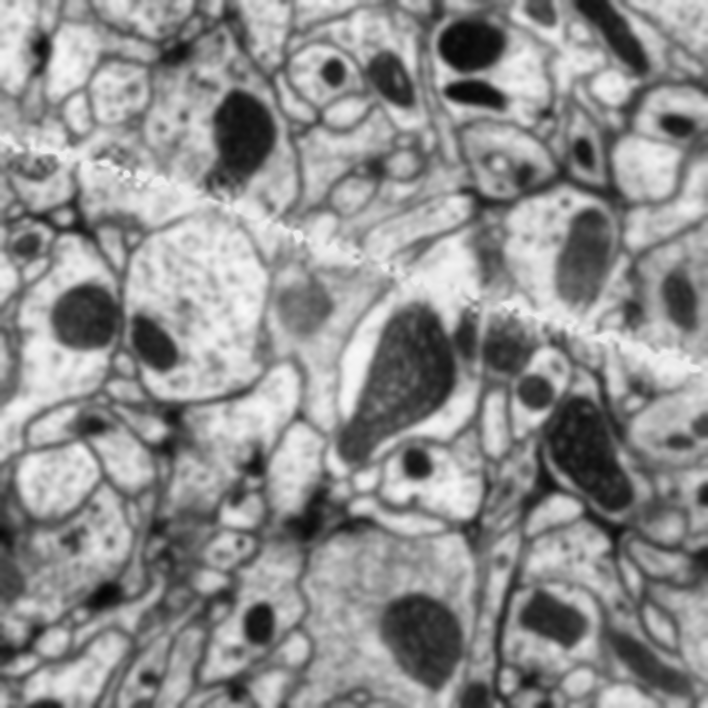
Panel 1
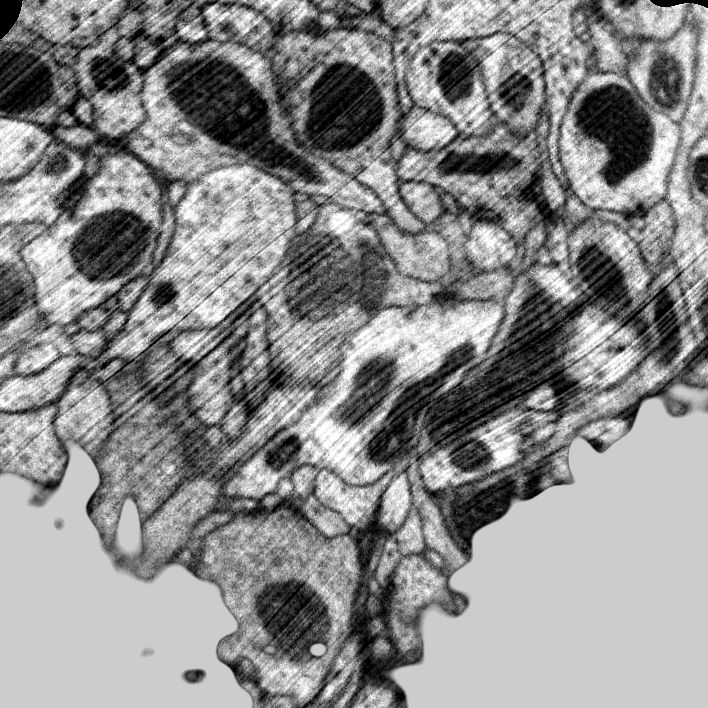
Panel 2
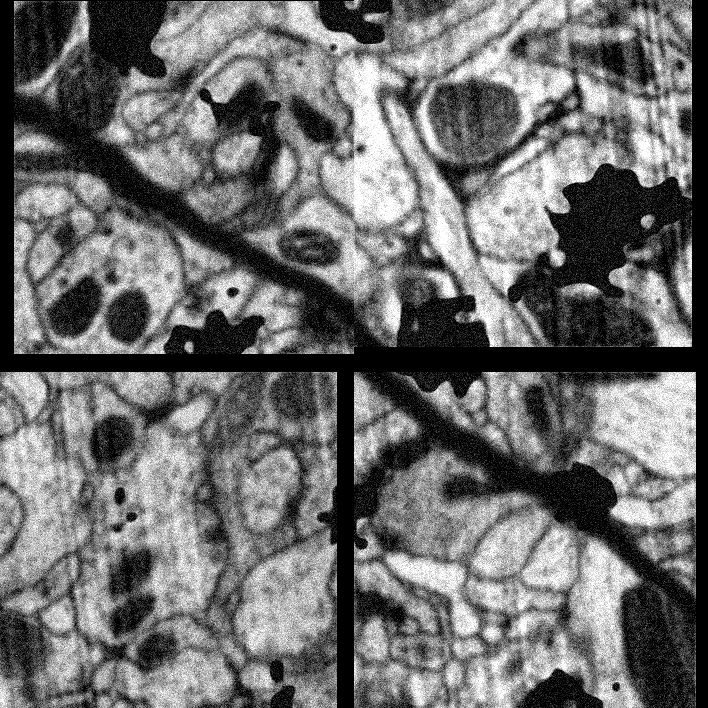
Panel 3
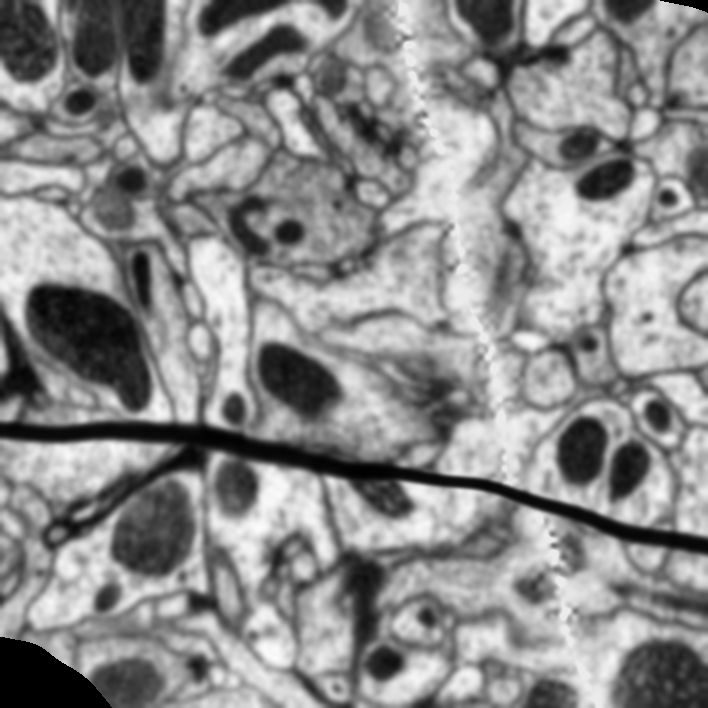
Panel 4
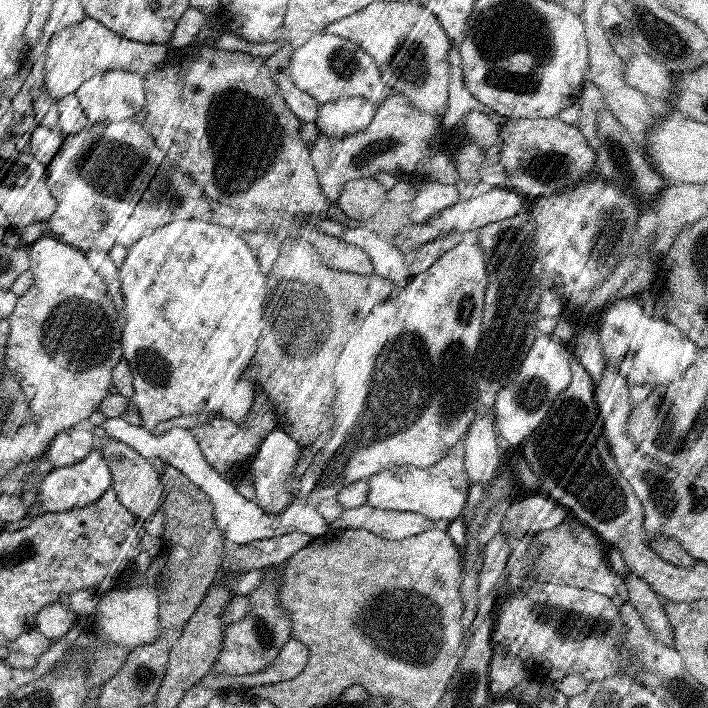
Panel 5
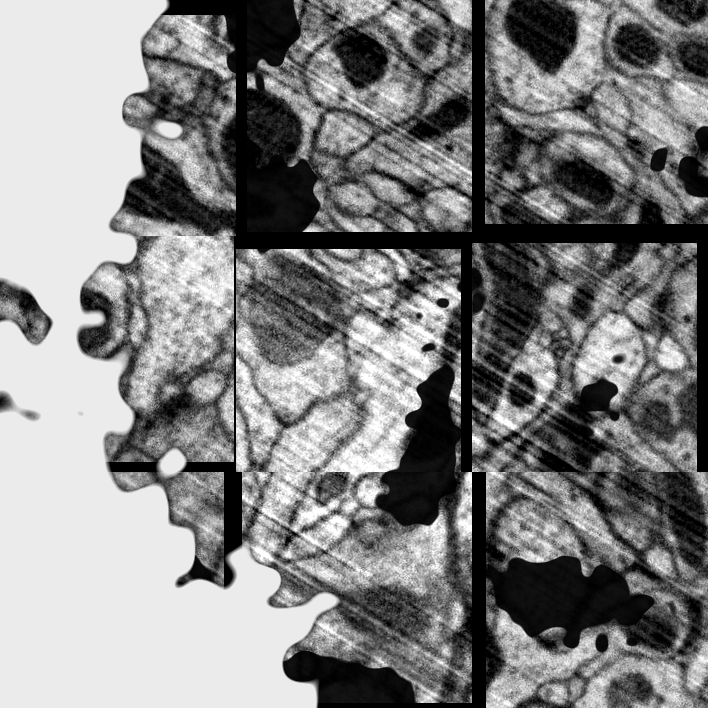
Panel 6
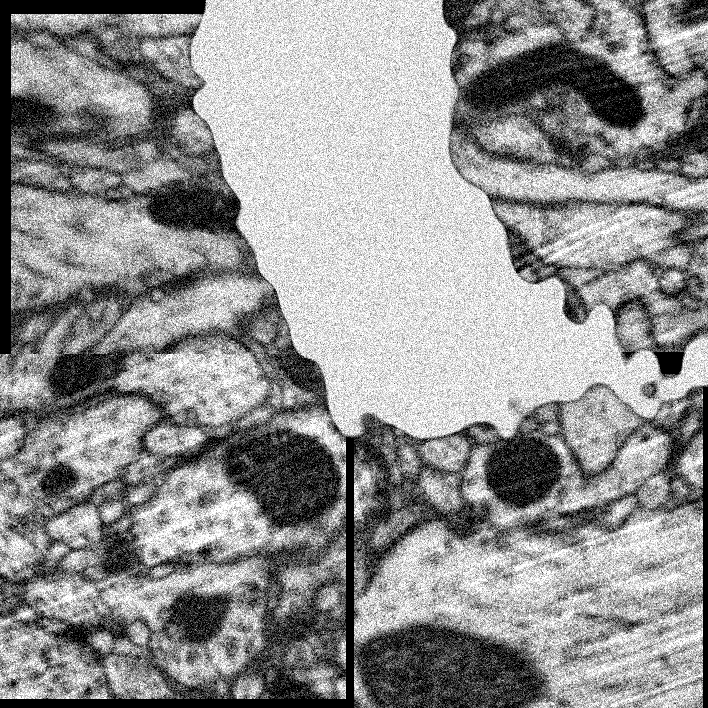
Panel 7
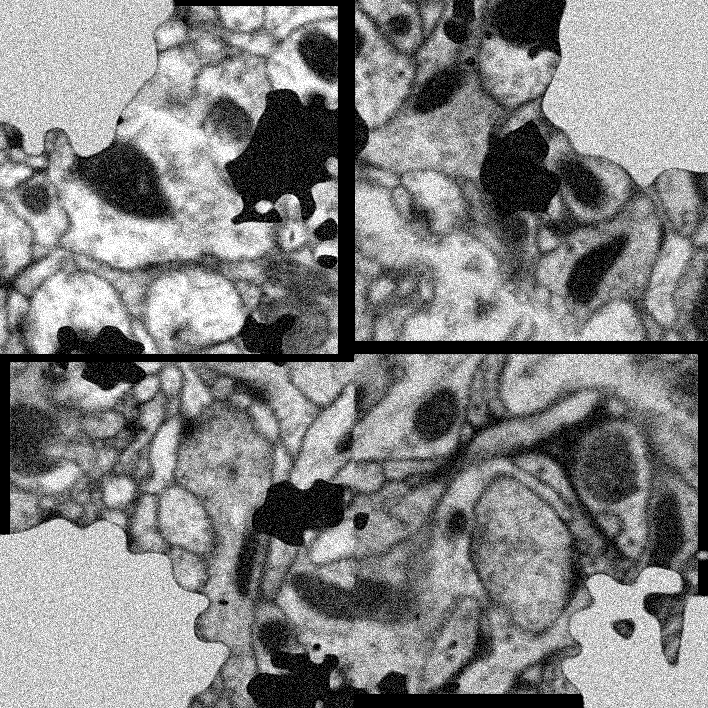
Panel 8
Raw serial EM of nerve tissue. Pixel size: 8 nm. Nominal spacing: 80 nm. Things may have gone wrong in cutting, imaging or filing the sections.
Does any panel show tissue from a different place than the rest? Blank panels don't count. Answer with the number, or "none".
7

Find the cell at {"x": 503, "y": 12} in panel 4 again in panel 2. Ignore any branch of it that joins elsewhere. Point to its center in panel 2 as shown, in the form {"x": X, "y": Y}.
{"x": 37, "y": 198}

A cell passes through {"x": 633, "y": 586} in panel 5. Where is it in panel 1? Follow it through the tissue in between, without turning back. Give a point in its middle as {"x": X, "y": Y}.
{"x": 660, "y": 626}

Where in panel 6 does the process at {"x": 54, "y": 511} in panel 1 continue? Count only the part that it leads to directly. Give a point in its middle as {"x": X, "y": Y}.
{"x": 193, "y": 281}

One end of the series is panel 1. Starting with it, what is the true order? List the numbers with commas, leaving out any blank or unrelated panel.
1, 5, 2, 6, 8, 3, 4

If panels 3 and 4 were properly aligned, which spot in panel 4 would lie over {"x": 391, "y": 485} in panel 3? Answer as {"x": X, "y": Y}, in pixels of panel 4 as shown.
{"x": 345, "y": 246}

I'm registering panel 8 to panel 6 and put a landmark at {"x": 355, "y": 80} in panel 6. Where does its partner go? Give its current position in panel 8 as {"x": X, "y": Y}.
{"x": 313, "y": 83}

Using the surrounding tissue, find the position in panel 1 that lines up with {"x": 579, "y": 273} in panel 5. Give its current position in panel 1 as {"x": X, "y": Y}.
{"x": 557, "y": 284}

